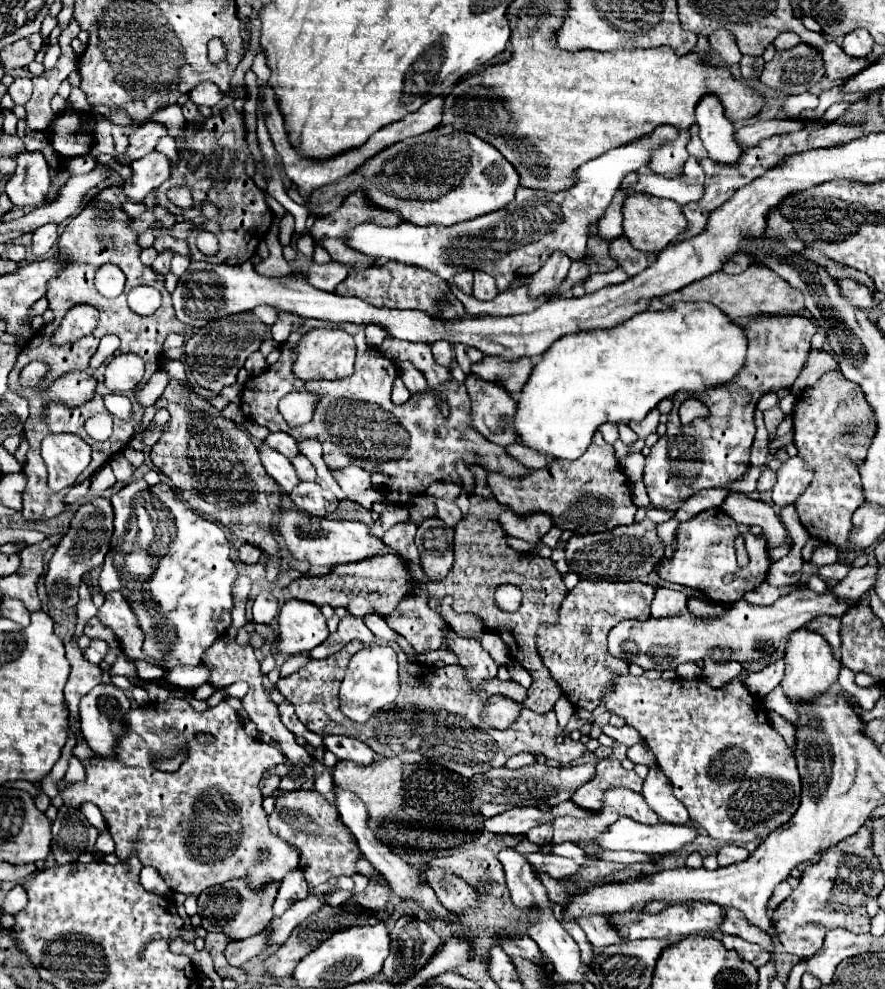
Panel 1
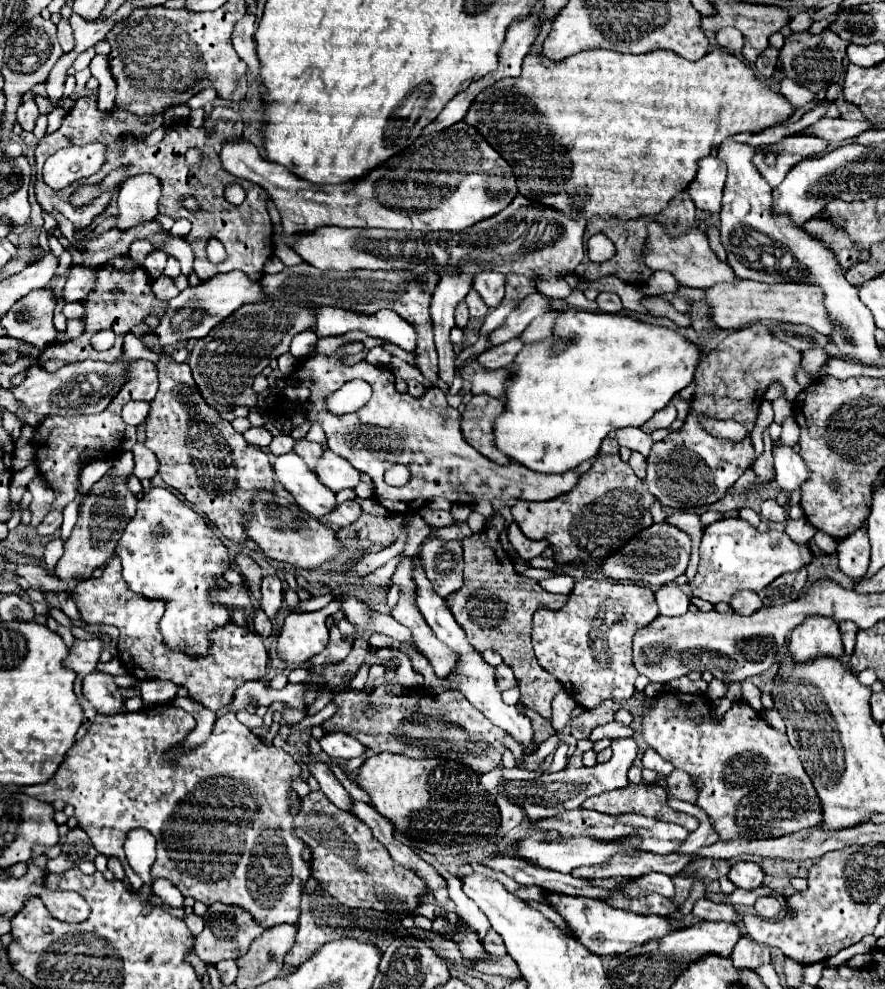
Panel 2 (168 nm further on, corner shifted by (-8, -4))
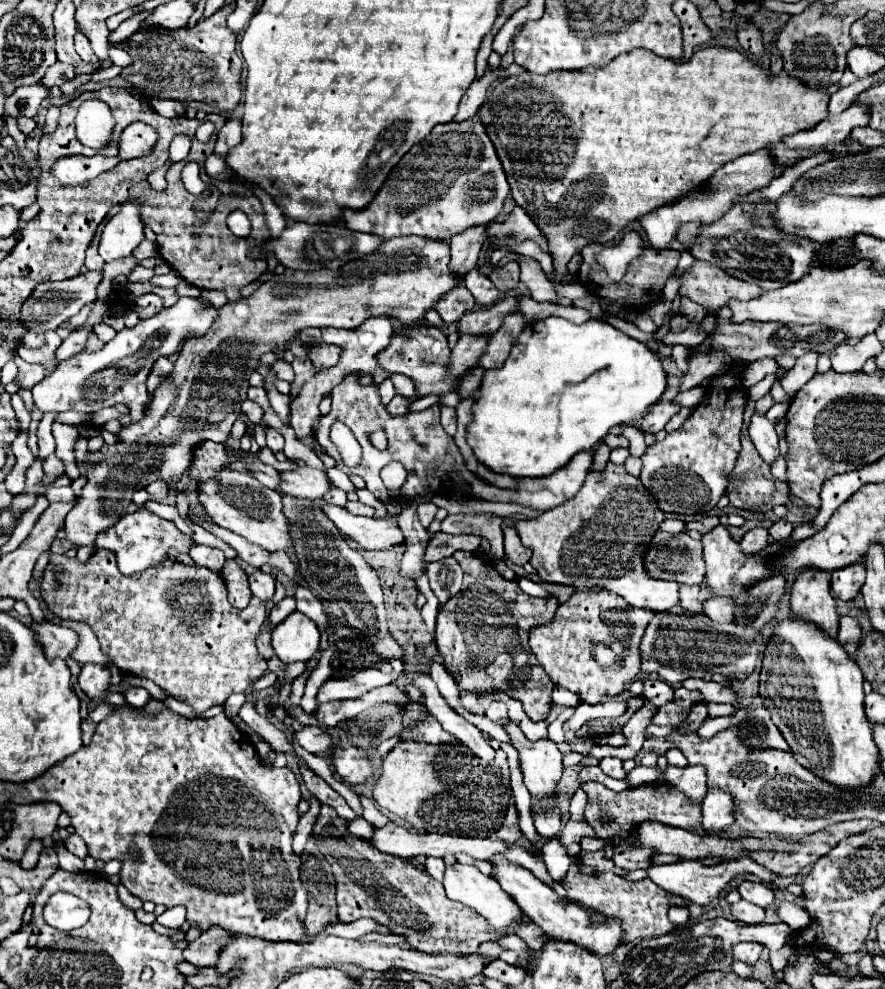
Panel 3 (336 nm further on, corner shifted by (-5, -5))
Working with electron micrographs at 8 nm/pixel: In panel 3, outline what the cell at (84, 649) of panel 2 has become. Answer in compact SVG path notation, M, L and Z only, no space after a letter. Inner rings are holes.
M44 623L44 625L32 625L32 629L36 631L40 643L44 645L46 657L48 659L68 659L70 653L78 647L78 633L66 627L58 627L52 623Z

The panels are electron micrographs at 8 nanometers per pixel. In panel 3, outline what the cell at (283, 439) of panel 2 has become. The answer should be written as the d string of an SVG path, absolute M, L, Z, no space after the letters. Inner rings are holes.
M270 429L270 431L268 431L266 441L268 441L268 447L270 447L274 453L278 453L278 451L284 449L284 437L282 437L276 429Z

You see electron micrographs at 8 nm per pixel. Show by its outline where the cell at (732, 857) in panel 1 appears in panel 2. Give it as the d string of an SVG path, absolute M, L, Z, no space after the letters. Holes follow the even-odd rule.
M737 862L731 872L729 872L729 880L743 890L755 890L763 884L763 870L755 864L755 862Z

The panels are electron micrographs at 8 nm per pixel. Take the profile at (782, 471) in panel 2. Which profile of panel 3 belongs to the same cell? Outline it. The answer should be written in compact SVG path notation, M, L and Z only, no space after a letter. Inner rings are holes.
M752 415L752 423L750 423L750 439L756 445L760 457L766 463L774 463L780 457L780 449L778 449L778 435L774 431L774 423L768 421L762 415Z

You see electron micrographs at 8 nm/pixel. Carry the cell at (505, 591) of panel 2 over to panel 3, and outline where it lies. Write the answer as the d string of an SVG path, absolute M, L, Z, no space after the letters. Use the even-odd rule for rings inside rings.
M458 551L454 557L464 569L464 585L458 595L448 599L440 607L436 633L434 633L434 641L440 655L444 657L446 669L452 675L456 675L458 683L462 683L462 679L482 679L478 671L482 671L482 667L486 667L486 663L490 663L492 659L496 661L496 667L504 667L504 679L482 679L482 691L494 691L494 689L504 691L506 687L506 691L512 697L518 695L518 699L530 699L534 691L522 691L522 679L534 679L532 677L534 663L528 661L530 659L528 655L524 657L526 659L524 663L528 665L522 669L516 669L512 655L506 653L506 643L524 643L522 639L526 639L528 643L528 629L534 625L548 623L558 609L558 599L556 597L538 599L538 597L526 595L516 581L504 579L494 569L494 565L480 561L476 553Z

